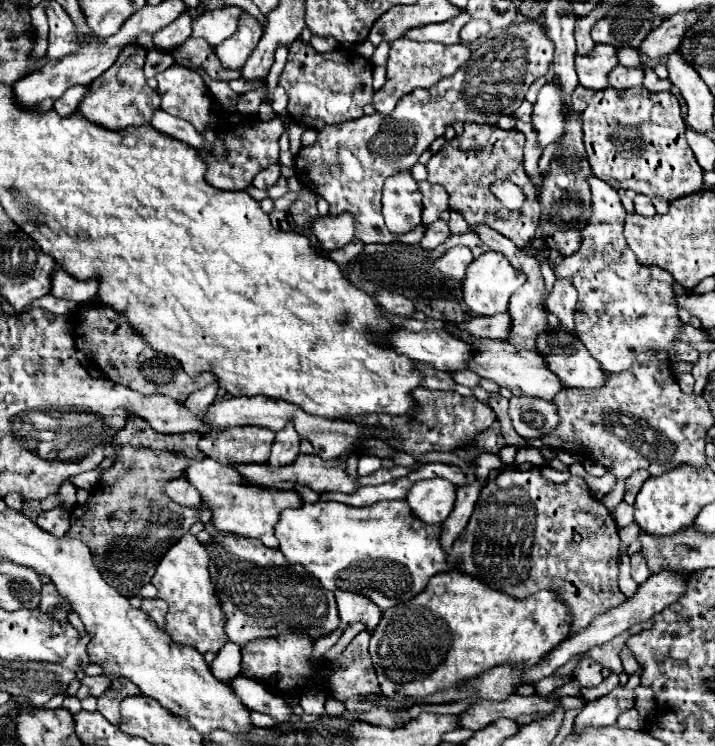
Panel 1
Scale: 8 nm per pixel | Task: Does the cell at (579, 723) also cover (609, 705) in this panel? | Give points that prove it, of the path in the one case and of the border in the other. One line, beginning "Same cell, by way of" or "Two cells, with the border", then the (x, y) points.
Same cell, by way of (594, 711)

